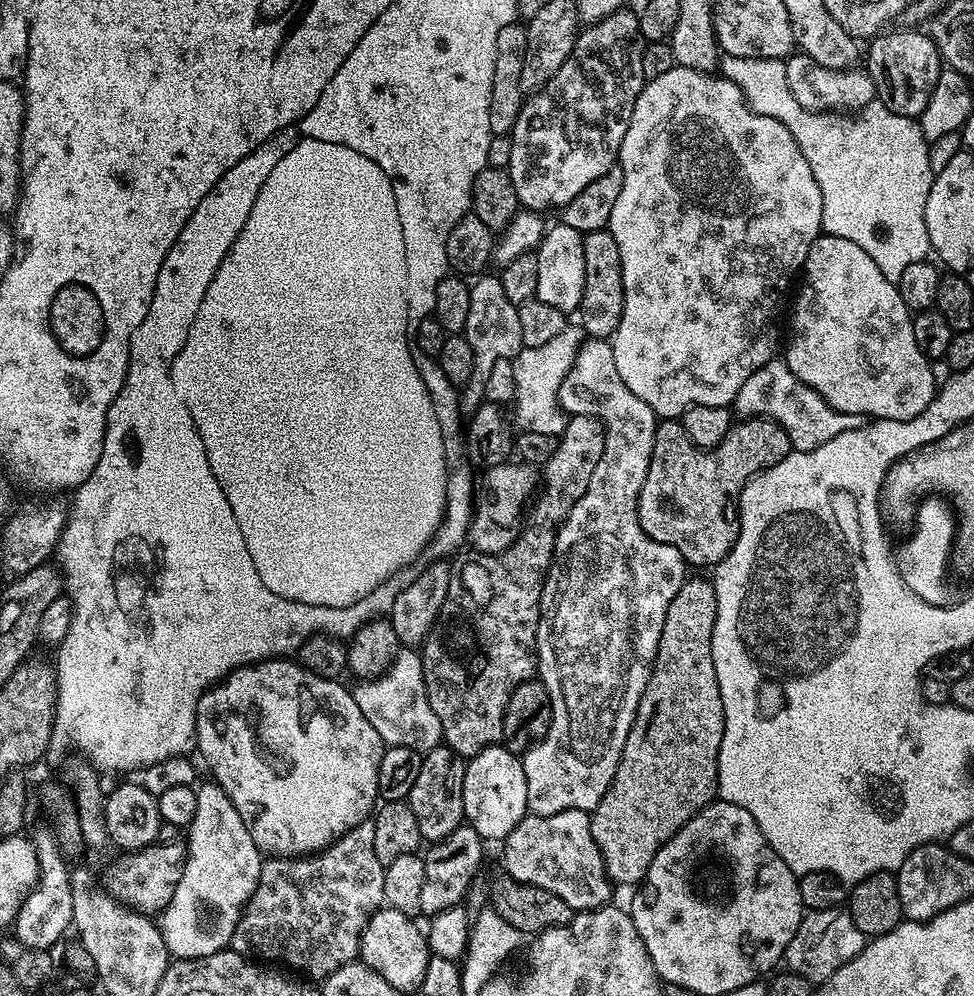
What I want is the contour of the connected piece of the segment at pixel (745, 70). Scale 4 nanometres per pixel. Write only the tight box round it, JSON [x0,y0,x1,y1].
[728,57,934,282]

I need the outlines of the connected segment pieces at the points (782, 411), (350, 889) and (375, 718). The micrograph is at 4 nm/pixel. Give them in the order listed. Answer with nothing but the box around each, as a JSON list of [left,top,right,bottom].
[[734,358,862,452],[235,818,385,978],[352,648,441,752]]

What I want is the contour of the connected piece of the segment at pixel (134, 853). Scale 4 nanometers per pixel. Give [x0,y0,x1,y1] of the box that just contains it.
[102,843,188,914]

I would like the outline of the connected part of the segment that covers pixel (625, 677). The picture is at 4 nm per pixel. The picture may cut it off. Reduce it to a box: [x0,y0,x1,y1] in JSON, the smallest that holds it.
[523,338,686,816]

